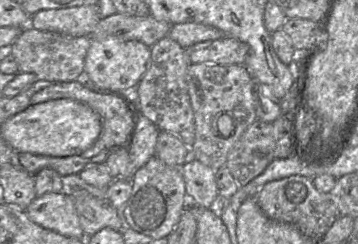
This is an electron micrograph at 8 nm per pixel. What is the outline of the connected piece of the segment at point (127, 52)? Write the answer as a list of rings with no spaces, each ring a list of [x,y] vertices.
[[[114,36],[91,39],[84,63],[84,70],[100,89],[134,90],[150,66],[151,47],[136,40],[122,40]]]

